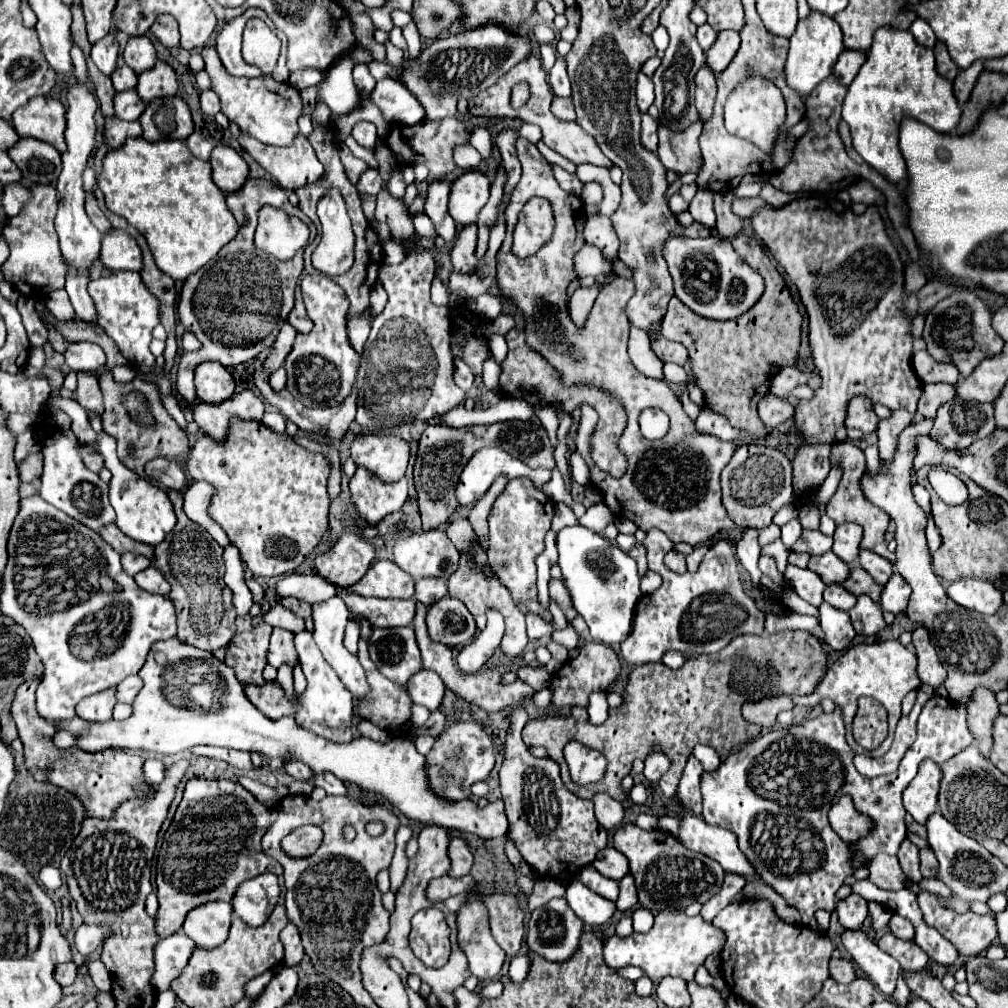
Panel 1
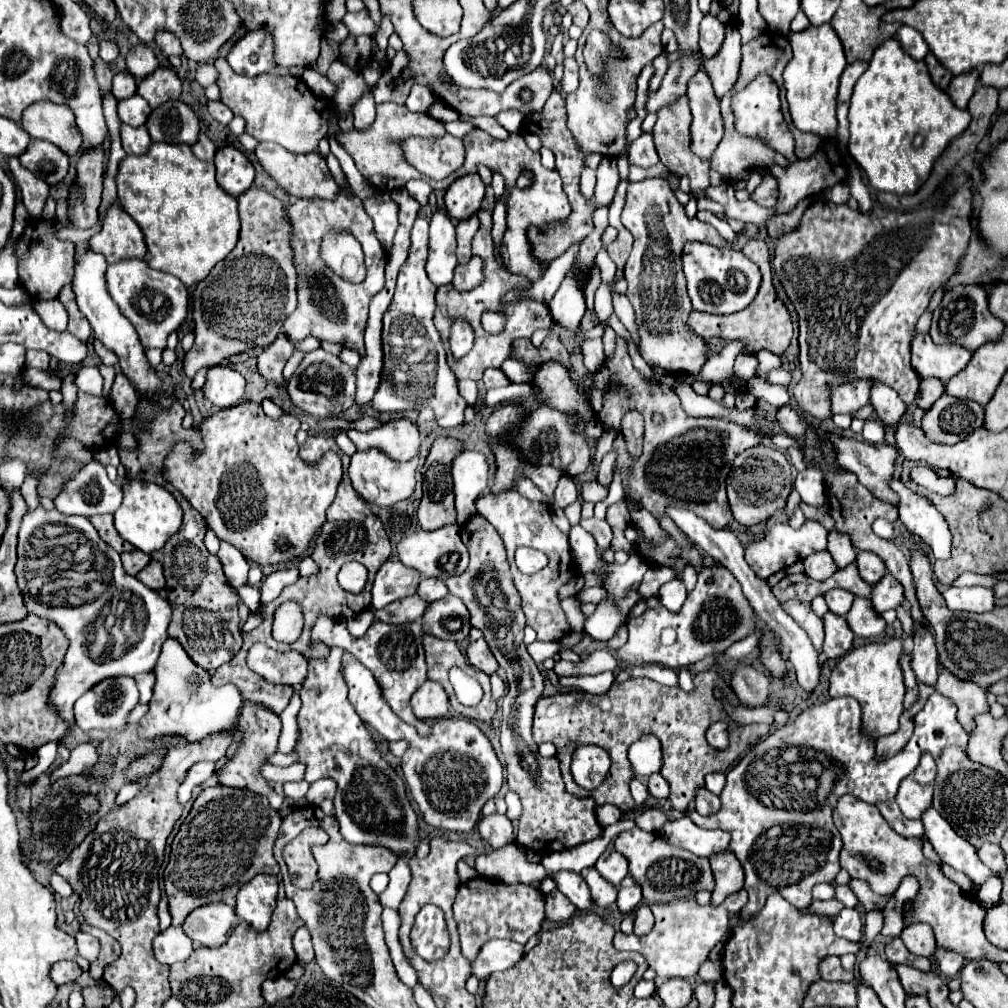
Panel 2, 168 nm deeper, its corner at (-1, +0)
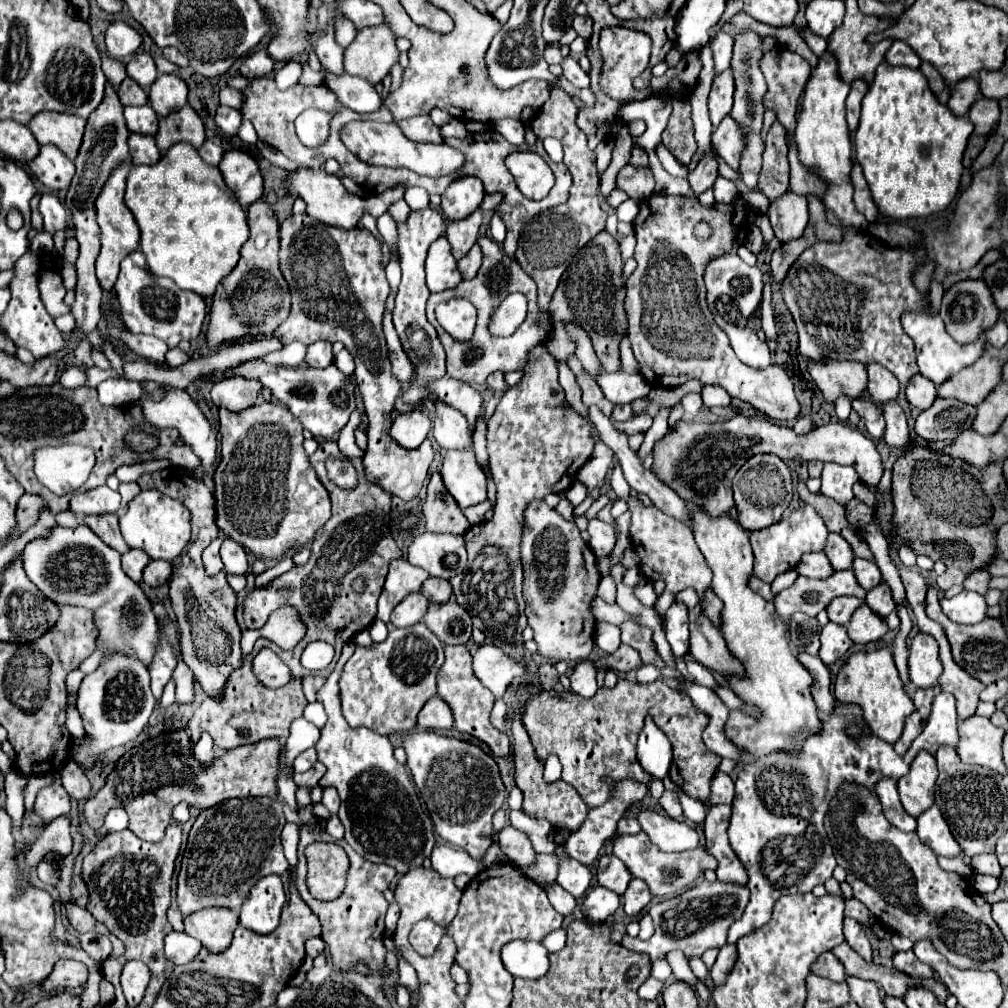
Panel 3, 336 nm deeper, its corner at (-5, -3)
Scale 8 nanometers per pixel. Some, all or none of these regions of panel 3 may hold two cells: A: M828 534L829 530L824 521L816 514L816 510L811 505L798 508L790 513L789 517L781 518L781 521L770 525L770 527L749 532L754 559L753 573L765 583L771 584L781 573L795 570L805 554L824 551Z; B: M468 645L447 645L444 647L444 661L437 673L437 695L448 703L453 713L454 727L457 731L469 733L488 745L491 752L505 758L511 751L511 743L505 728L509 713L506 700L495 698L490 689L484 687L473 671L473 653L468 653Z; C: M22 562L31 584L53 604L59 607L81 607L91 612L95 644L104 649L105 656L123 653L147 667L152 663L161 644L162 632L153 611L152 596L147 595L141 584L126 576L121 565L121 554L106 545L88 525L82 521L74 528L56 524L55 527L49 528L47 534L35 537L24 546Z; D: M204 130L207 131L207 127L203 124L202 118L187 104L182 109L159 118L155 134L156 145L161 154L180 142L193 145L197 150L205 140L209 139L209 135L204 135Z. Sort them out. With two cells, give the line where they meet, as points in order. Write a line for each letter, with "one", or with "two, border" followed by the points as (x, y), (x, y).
A: one
B: two, border (495, 698), (490, 712), (490, 720), (507, 734)
C: one
D: one

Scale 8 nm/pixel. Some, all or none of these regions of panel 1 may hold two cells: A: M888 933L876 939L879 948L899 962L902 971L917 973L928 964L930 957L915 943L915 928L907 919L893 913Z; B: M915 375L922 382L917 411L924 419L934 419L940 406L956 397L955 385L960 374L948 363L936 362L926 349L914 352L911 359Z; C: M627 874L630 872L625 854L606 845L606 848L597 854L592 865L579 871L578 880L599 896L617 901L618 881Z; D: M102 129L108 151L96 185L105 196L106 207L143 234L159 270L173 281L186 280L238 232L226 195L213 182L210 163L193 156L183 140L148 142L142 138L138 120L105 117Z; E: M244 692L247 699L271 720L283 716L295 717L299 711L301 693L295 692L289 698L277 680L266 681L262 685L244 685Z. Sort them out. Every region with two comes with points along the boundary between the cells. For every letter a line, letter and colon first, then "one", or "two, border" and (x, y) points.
A: two, border (888, 931), (891, 931), (897, 937), (913, 941)
B: two, border (922, 385), (940, 382), (954, 385)
C: two, border (592, 864), (599, 872), (617, 881)
D: two, border (141, 137), (131, 136), (119, 147), (108, 149)
E: one

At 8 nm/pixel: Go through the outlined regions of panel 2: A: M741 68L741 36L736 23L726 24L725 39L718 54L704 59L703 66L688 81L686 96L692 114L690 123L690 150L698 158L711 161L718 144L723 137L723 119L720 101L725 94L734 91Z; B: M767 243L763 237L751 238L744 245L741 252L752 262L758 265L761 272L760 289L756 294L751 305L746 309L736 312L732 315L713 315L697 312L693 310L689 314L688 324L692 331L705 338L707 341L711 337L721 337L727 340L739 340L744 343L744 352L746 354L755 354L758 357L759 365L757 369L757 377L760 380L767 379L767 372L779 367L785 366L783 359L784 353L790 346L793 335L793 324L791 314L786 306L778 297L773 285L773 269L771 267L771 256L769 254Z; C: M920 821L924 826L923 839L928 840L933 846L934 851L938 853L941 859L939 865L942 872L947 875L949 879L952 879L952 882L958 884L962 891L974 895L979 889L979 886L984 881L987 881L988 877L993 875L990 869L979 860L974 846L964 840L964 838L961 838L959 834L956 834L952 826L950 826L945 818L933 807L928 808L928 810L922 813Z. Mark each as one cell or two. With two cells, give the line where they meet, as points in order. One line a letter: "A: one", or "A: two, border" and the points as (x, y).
A: two, border (702, 67), (712, 86), (713, 93), (720, 99)
B: two, border (755, 355), (762, 348), (767, 348), (782, 356)
C: two, border (941, 863), (945, 862), (952, 868), (961, 871), (978, 887)

